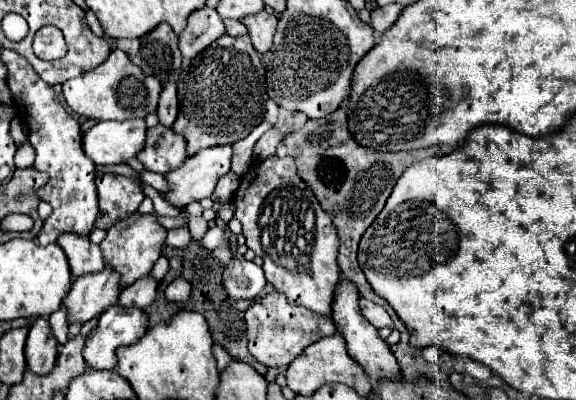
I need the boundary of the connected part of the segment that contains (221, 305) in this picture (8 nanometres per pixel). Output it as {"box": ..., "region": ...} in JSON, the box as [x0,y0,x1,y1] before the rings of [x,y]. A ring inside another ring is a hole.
{"box":[144,239,266,375],"region":[[[192,239],[190,245],[186,249],[176,249],[176,247],[168,247],[164,245],[162,247],[162,255],[168,259],[170,263],[170,269],[166,273],[166,277],[160,281],[158,285],[158,295],[154,299],[152,305],[148,305],[144,311],[148,315],[148,321],[150,321],[150,327],[158,325],[160,321],[168,319],[176,307],[186,307],[186,309],[194,309],[198,313],[202,313],[206,319],[208,319],[208,325],[210,325],[210,333],[212,333],[212,339],[214,343],[220,343],[234,359],[238,361],[244,361],[248,365],[252,365],[260,375],[266,375],[266,367],[260,365],[250,353],[248,353],[248,345],[246,345],[246,321],[244,321],[244,311],[250,307],[250,301],[234,301],[226,295],[224,291],[224,285],[222,285],[222,271],[224,271],[224,265],[220,265],[218,261],[214,261],[212,253],[208,249],[202,247],[202,241],[196,241]],[[176,277],[184,277],[186,281],[190,281],[192,285],[192,295],[190,299],[184,303],[184,305],[176,305],[176,303],[168,303],[168,299],[164,297],[164,289],[168,287],[168,283],[172,283]]]}

